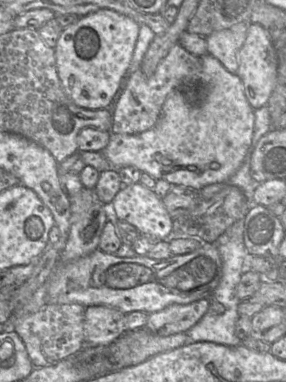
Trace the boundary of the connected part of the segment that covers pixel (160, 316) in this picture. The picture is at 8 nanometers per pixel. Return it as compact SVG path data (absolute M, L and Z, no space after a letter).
M209 298L190 304L172 304L161 311L150 313L145 327L160 336L187 333L208 311Z

